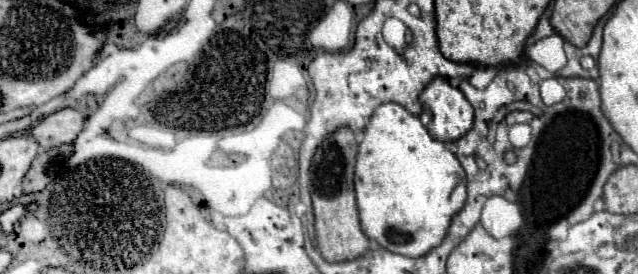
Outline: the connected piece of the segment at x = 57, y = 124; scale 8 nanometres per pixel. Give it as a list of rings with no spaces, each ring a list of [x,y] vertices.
[[[63,108],[43,118],[43,122],[39,122],[31,130],[31,134],[47,150],[73,142],[83,128],[85,128],[85,116],[75,108]]]

